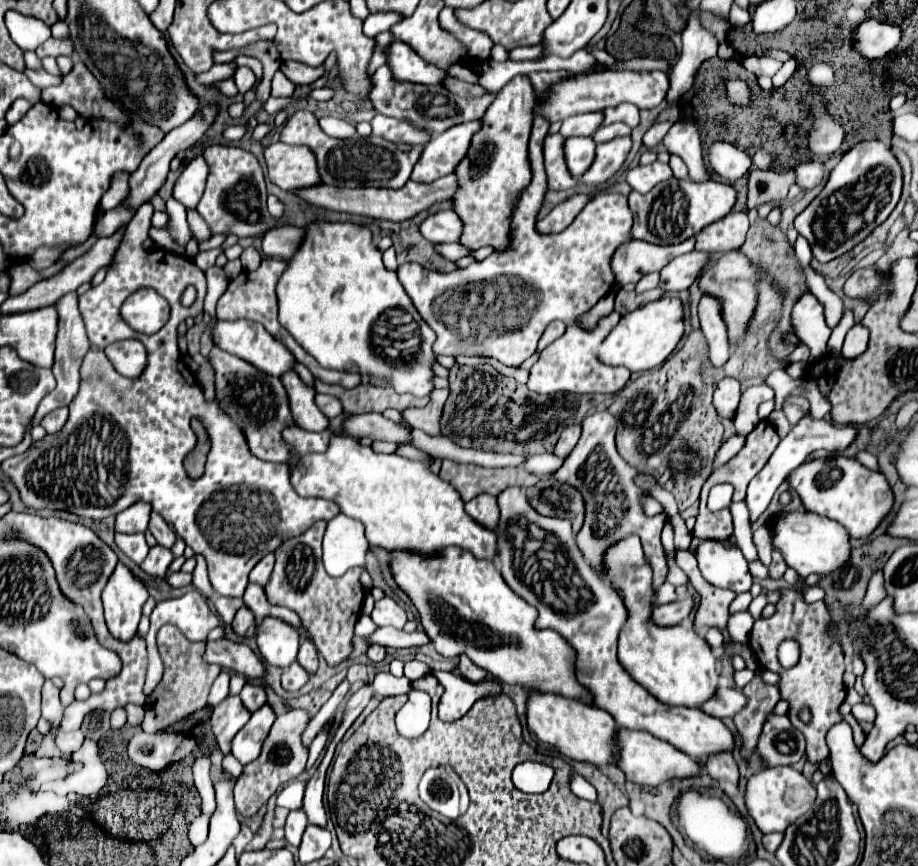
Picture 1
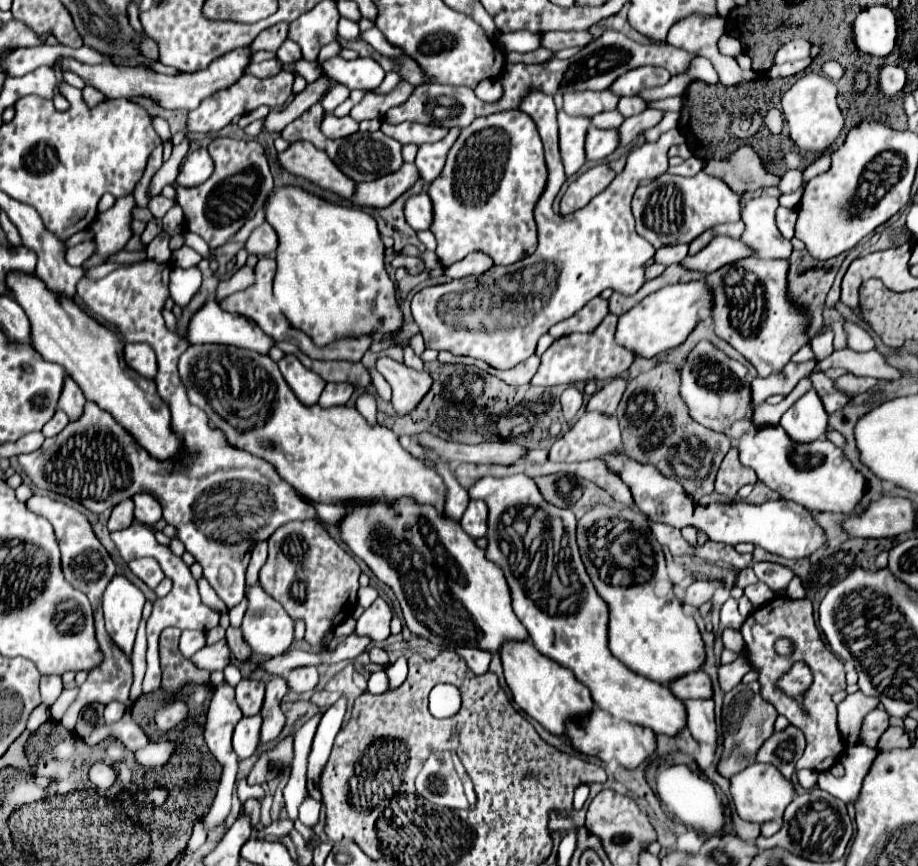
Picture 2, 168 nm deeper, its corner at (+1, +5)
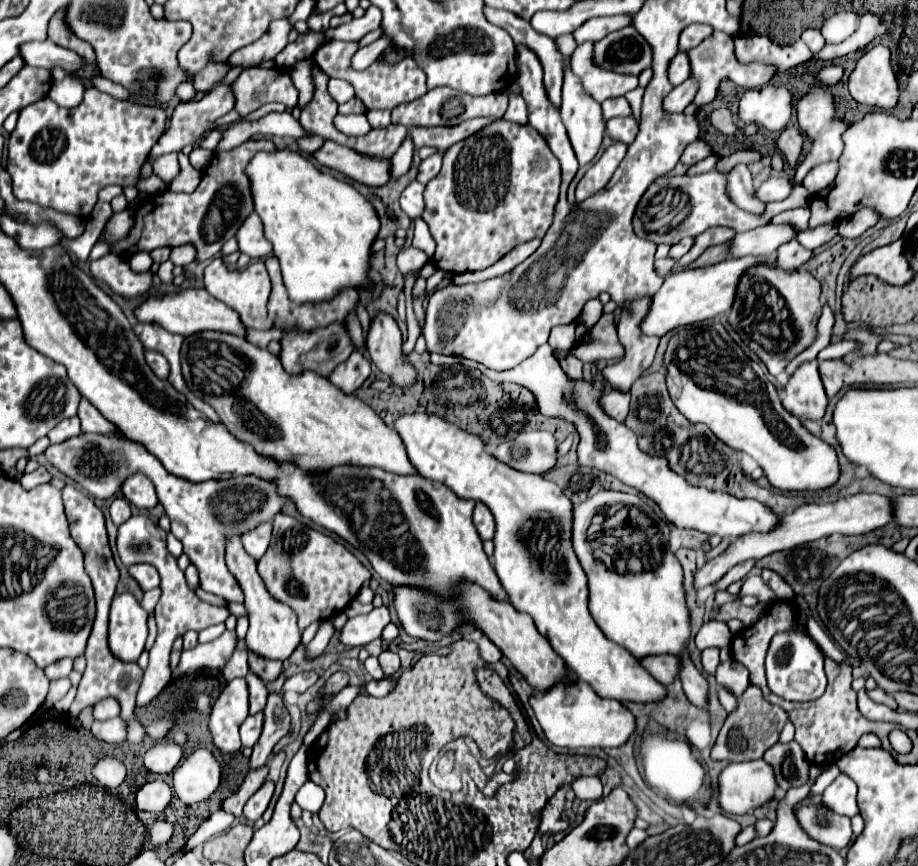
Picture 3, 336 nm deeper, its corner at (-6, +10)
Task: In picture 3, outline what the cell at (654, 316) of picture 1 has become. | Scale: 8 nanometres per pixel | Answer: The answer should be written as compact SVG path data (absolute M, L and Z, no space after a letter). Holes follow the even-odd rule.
M744 256L744 258L728 258L720 264L704 266L704 268L684 268L682 272L672 272L664 278L662 288L654 294L650 312L640 324L642 332L652 334L652 336L664 336L668 330L710 320L718 314L724 314L732 308L736 288L740 278L754 266L764 264L764 266L776 266L776 256Z

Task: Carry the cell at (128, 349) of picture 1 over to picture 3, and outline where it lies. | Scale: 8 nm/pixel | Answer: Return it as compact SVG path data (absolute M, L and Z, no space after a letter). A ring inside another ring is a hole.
M146 352L146 362L148 362L148 366L154 370L156 376L160 376L162 380L168 378L170 366L168 366L168 360L166 360L164 356L160 356L158 352Z

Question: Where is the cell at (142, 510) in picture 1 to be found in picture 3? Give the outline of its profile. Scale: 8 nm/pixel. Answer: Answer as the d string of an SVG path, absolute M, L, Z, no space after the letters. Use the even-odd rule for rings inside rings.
M116 498L116 500L110 504L110 516L112 516L112 522L114 522L116 526L124 524L124 522L132 516L128 500L124 500L124 498Z

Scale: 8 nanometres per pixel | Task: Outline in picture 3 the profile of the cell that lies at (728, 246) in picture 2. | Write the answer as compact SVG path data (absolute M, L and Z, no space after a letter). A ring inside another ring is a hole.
M768 224L748 232L734 234L732 238L732 258L740 256L770 256L782 244L796 238L798 228L790 224Z

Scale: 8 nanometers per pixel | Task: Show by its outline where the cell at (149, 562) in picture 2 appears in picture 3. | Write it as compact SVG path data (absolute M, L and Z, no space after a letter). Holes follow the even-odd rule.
M134 564L128 568L128 574L138 582L144 592L158 588L160 584L160 576L156 576L156 568L152 568L150 564Z

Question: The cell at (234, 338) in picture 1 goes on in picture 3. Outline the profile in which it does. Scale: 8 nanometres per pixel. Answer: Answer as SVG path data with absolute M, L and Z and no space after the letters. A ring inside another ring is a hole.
M186 288L172 294L152 294L150 298L144 300L144 304L140 304L134 310L134 316L140 324L152 322L180 336L190 336L192 332L202 332L202 330L220 330L220 332L232 332L236 336L244 336L244 324L240 324L236 312L232 312L232 308L228 310L226 304L212 298L204 288Z

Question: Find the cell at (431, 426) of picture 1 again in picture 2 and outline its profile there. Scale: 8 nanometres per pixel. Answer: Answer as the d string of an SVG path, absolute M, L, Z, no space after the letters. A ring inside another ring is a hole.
M381 357L377 361L377 371L389 381L393 389L391 403L399 415L409 415L433 385L433 377L429 373L417 373L389 357Z

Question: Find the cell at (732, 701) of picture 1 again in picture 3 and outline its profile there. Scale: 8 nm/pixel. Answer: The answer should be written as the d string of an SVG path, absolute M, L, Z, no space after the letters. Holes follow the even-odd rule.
M656 654L656 656L644 656L640 658L640 664L646 668L646 672L656 678L660 684L670 684L678 674L678 656L670 654Z

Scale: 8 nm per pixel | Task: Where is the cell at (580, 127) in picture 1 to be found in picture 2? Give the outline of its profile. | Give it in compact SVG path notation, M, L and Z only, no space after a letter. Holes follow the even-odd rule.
M609 89L605 91L585 91L585 93L565 93L565 113L573 117L593 119L603 111L613 111L619 97L613 97Z

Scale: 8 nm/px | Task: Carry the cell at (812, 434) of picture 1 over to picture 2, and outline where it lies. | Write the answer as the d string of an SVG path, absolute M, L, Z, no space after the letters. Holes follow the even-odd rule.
M813 389L795 401L793 407L781 417L781 427L795 443L809 443L825 437L827 411Z

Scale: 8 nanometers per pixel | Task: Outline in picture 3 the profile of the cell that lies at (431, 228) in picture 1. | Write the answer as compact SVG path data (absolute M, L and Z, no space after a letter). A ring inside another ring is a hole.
M410 182L408 186L406 186L406 190L402 192L402 196L400 196L400 206L402 206L402 210L410 216L410 218L418 218L420 216L420 212L424 210L424 198L422 198L422 194L424 194L424 184L420 184L420 182Z

